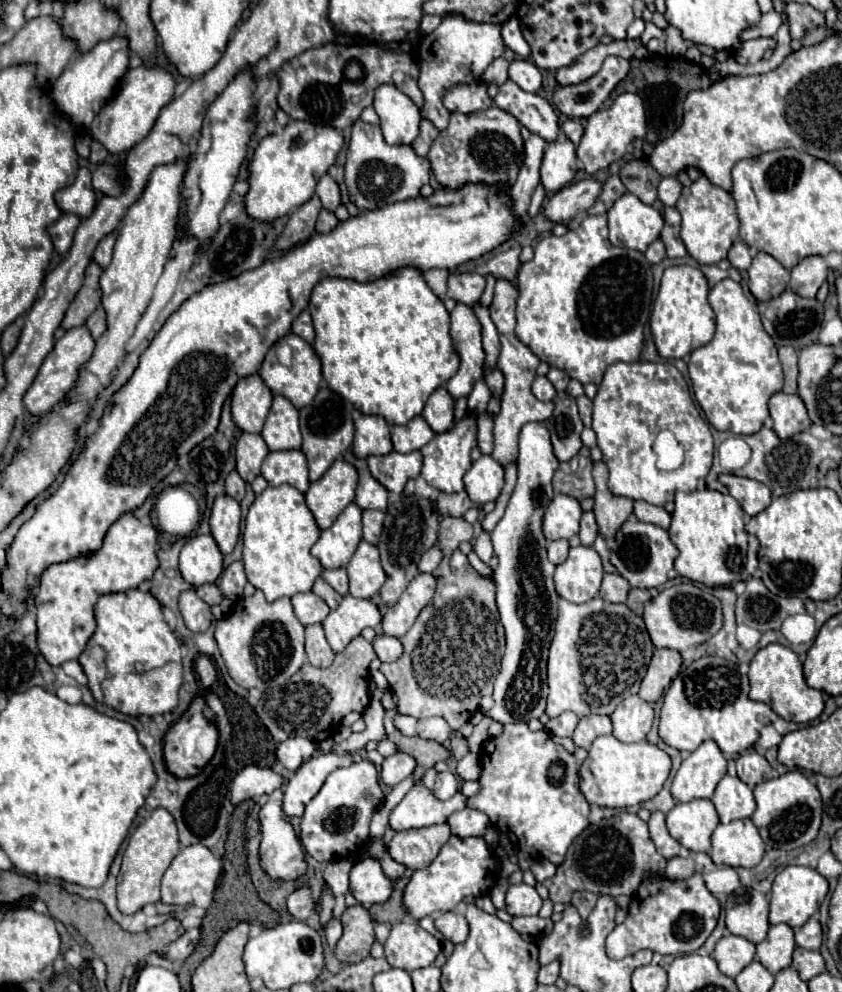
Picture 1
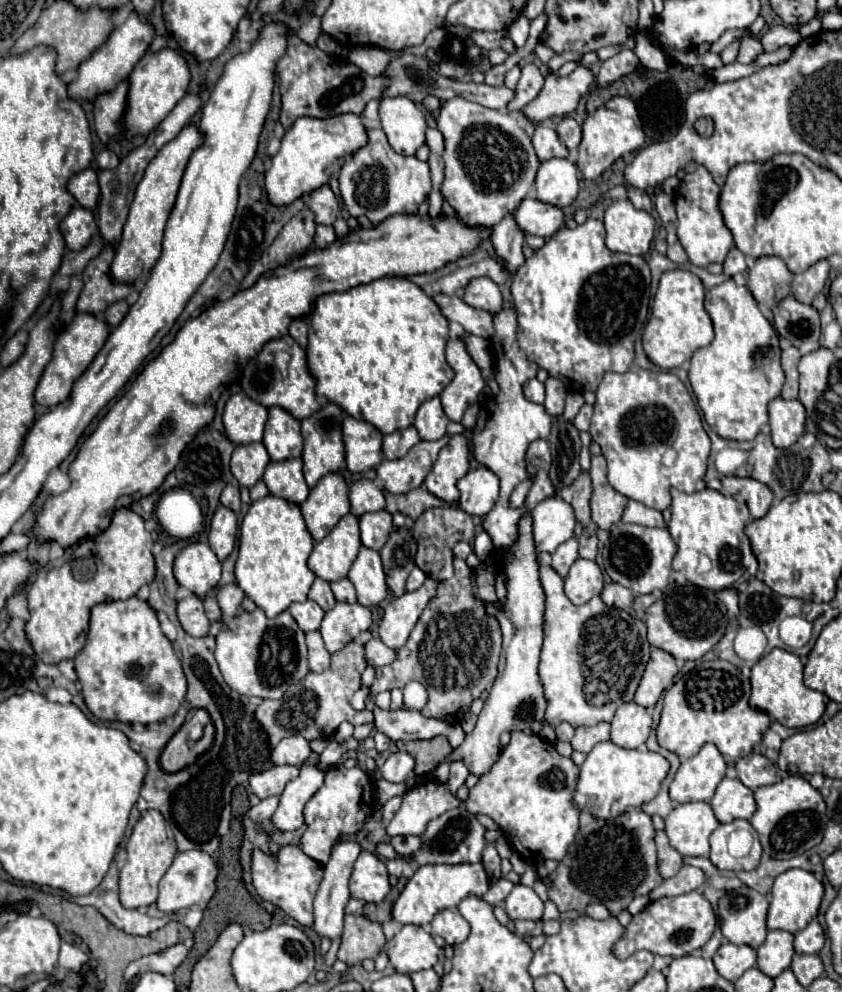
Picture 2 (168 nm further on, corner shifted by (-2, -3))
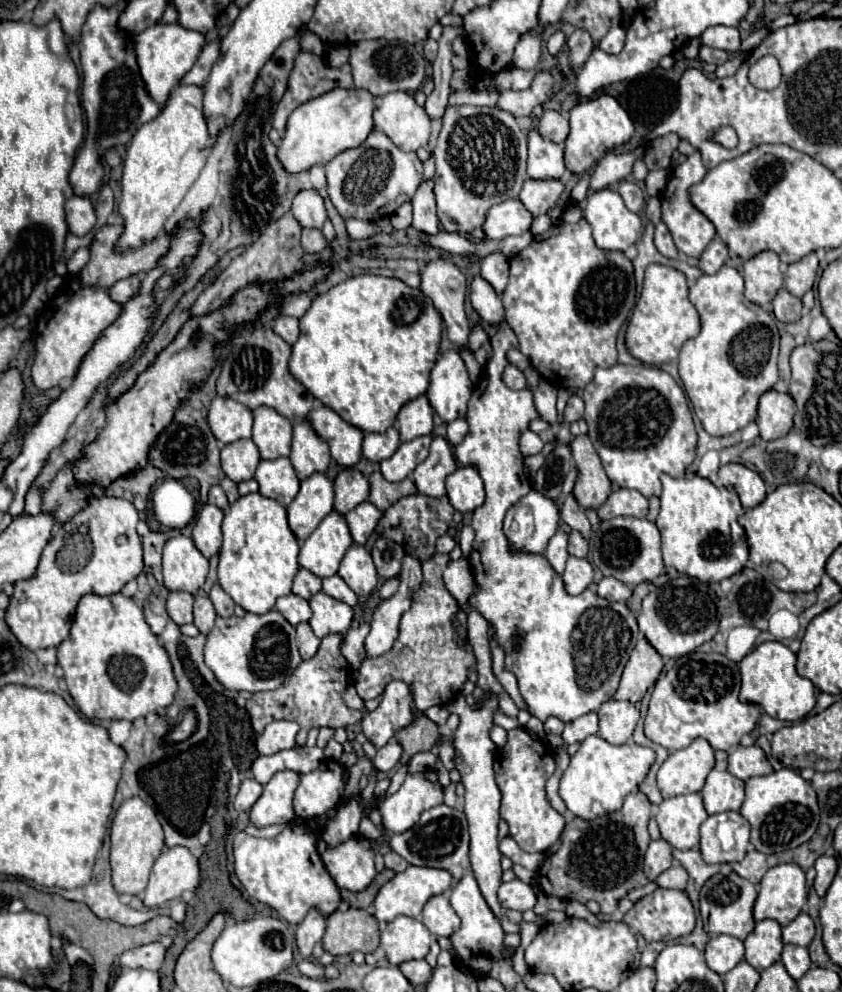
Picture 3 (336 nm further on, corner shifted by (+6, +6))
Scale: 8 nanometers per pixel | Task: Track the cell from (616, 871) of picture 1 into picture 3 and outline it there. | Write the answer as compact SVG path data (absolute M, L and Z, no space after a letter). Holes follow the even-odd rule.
M632 792L626 796L624 806L606 816L598 816L594 820L584 820L584 818L572 818L562 834L562 844L560 850L550 854L546 862L540 866L536 872L536 880L542 886L542 890L548 896L556 896L560 900L576 900L586 904L588 900L596 900L600 904L602 914L612 914L618 908L618 900L626 896L628 890L646 886L650 880L642 872L642 862L644 862L644 852L650 844L650 834L648 834L648 818L652 814L652 804L642 792Z

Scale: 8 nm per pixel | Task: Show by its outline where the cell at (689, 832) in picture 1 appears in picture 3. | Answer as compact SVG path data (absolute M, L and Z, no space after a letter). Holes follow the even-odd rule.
M700 794L666 798L658 806L656 822L660 836L678 850L690 850L700 844L700 826L708 818Z

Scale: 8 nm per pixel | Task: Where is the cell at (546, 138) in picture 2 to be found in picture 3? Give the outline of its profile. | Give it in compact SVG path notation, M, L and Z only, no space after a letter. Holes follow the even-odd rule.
M538 130L528 132L528 178L560 178L564 172L562 146L542 138Z

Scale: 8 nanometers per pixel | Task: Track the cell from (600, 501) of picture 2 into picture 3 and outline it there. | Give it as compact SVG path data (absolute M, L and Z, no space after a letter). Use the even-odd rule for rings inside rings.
M586 434L576 436L576 440L570 444L570 448L572 448L572 456L578 466L574 496L582 508L596 510L610 496L612 482L608 480L608 476L600 464L598 452L594 450L594 446Z

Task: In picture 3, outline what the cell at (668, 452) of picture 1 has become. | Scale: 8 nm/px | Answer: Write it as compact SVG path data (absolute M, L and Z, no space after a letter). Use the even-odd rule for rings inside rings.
M684 450L684 454L686 454L686 472L684 474L680 474L680 476L670 476L668 472L662 472L662 474L658 474L658 480L646 480L646 474L642 474L642 494L646 497L649 497L648 487L662 487L661 494L659 496L660 499L660 514L658 514L658 518L656 518L656 526L658 526L658 530L660 530L660 534L662 534L662 558L664 558L664 564L666 566L672 566L672 568L676 568L678 572L682 572L682 574L688 574L688 576L692 576L692 578L698 578L698 580L702 580L702 582L720 582L722 580L722 576L730 576L732 572L738 572L740 568L744 568L746 566L746 562L748 562L748 546L744 544L744 530L740 528L740 524L738 522L738 518L744 514L745 509L743 508L740 499L736 492L728 490L725 487L718 488L710 482L710 480L706 480L706 478L700 478L699 475L690 471L687 467L690 465L690 450Z

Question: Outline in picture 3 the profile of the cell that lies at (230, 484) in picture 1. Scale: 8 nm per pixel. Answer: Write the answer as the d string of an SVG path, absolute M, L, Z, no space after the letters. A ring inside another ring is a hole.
M216 484L216 486L210 488L210 498L208 498L208 502L214 504L214 506L218 506L218 508L222 508L222 510L228 508L228 500L226 500L226 494L224 494L224 490L222 490L220 484Z

